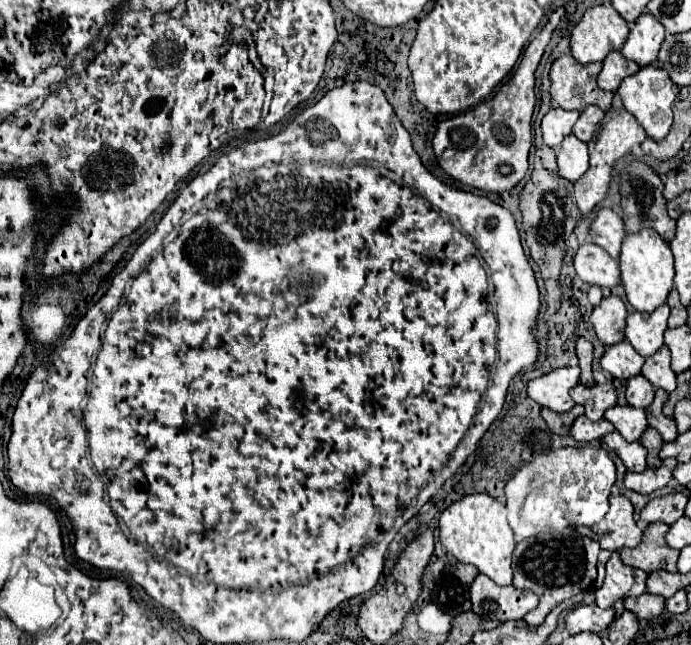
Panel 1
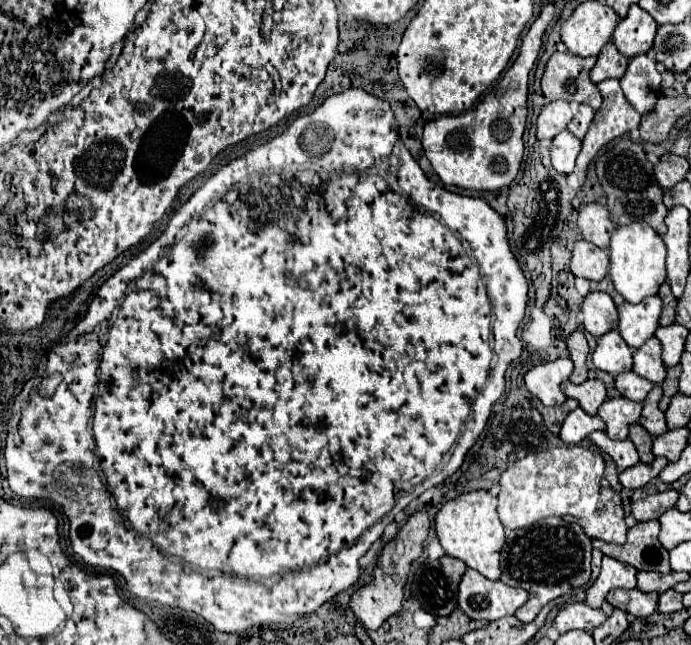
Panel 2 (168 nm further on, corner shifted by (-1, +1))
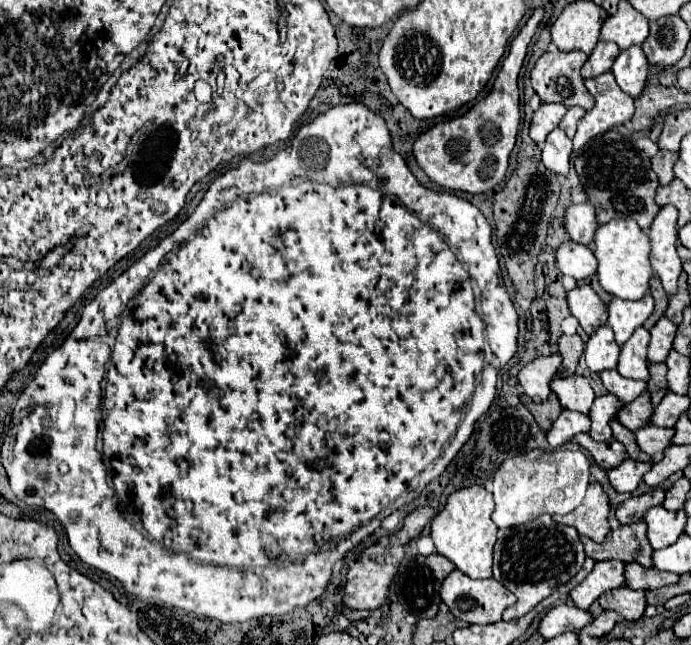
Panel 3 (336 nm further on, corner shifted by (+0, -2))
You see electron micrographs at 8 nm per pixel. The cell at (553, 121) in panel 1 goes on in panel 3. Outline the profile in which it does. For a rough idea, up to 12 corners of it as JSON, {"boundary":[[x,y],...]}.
{"boundary":[[543,103],[533,115],[531,139],[541,145],[559,125],[567,107]]}

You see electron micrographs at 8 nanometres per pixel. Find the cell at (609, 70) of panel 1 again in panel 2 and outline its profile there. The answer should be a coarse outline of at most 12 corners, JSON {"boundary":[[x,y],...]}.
{"boundary":[[612,42],[600,50],[590,70],[596,84],[606,78],[620,78],[628,56]]}

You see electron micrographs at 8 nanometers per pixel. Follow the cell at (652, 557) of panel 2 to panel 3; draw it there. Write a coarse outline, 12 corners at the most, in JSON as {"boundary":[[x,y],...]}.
{"boundary":[[647,523],[611,531],[605,543],[581,537],[587,557],[653,567]]}

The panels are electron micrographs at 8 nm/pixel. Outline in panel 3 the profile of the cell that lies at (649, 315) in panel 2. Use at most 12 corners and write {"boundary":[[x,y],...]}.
{"boundary":[[613,299],[609,327],[619,345],[643,327],[655,301]]}

